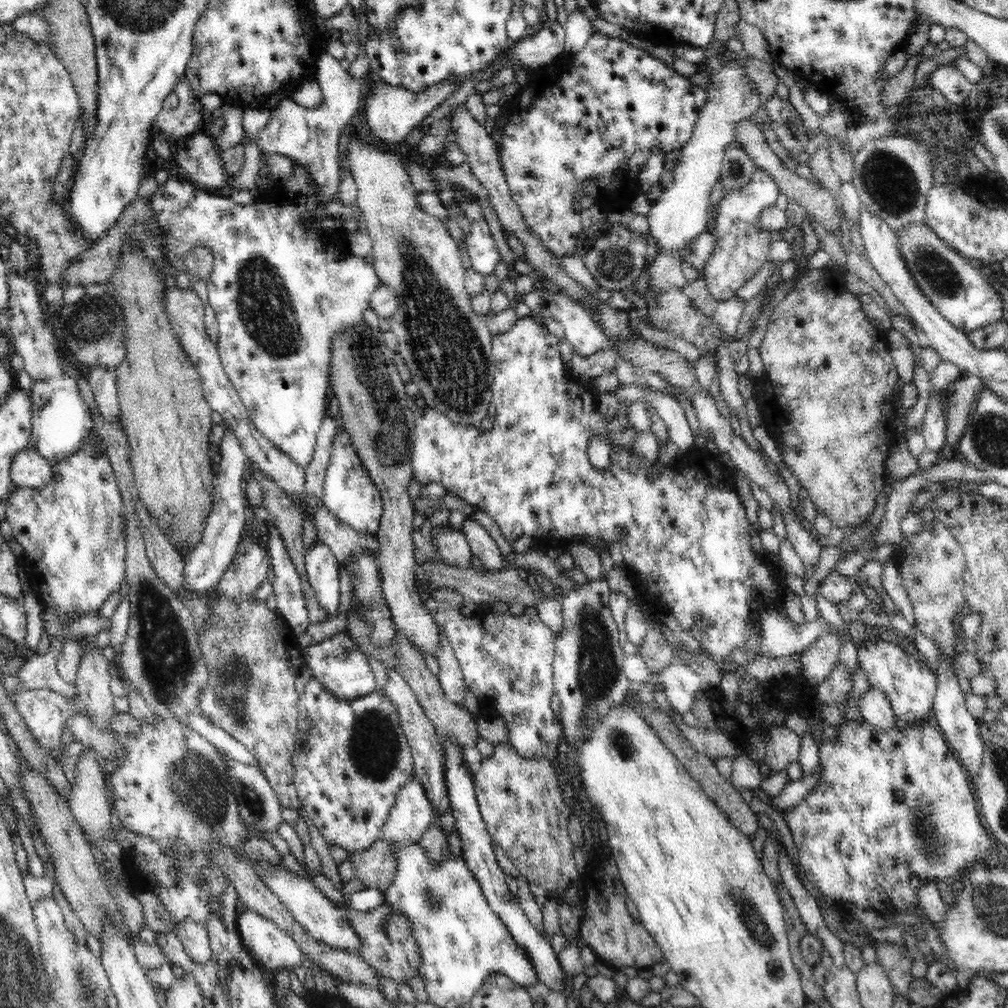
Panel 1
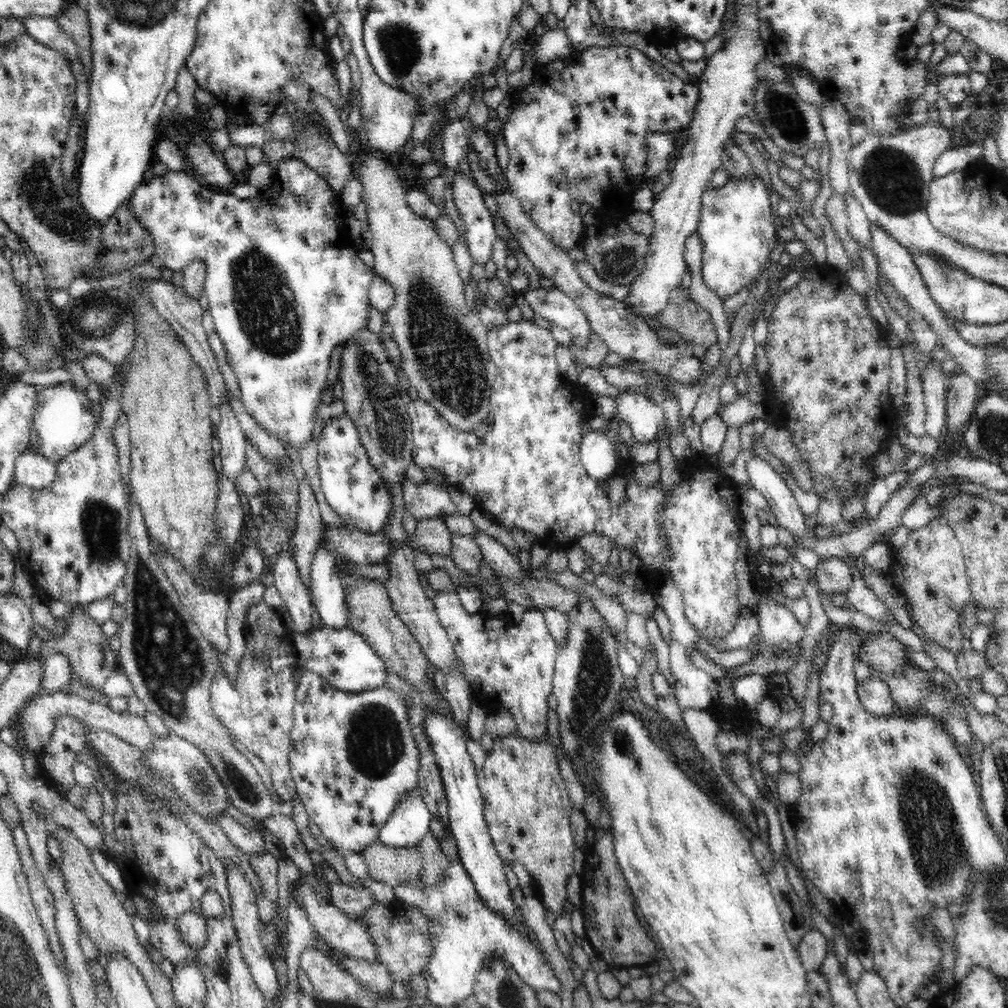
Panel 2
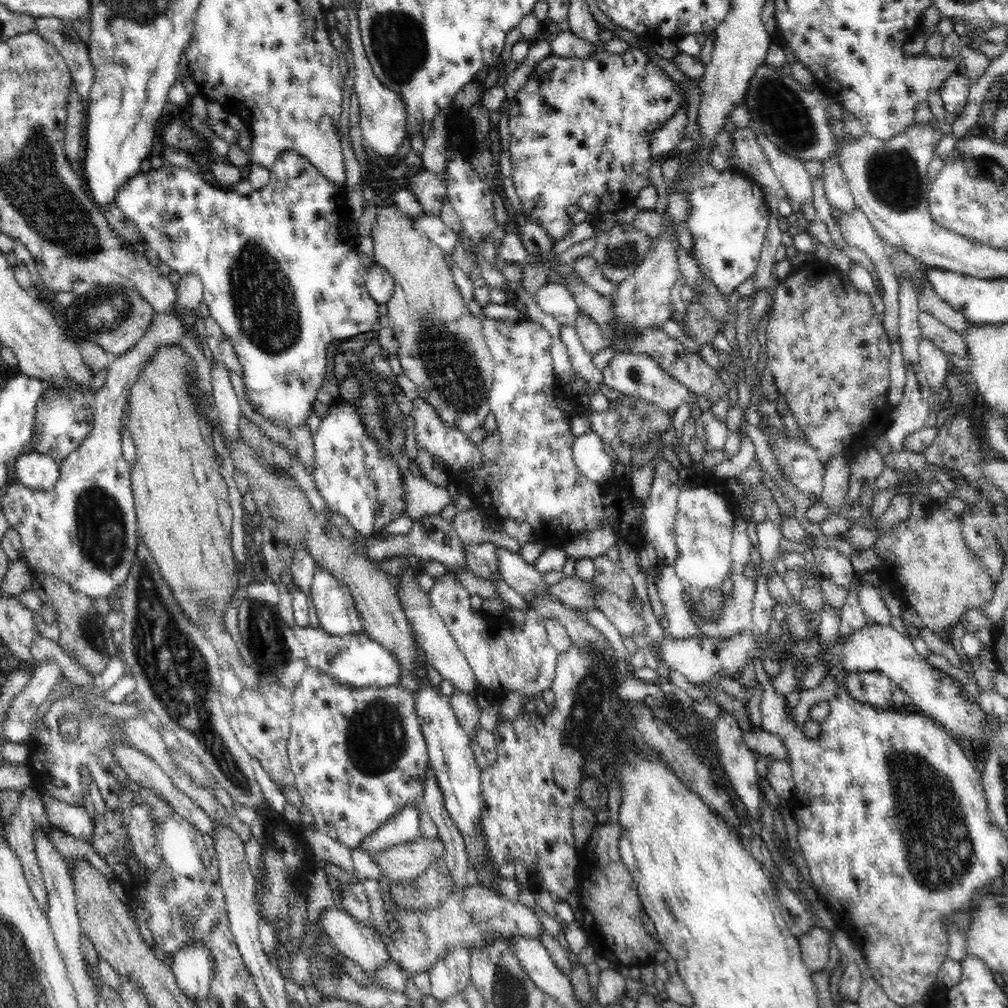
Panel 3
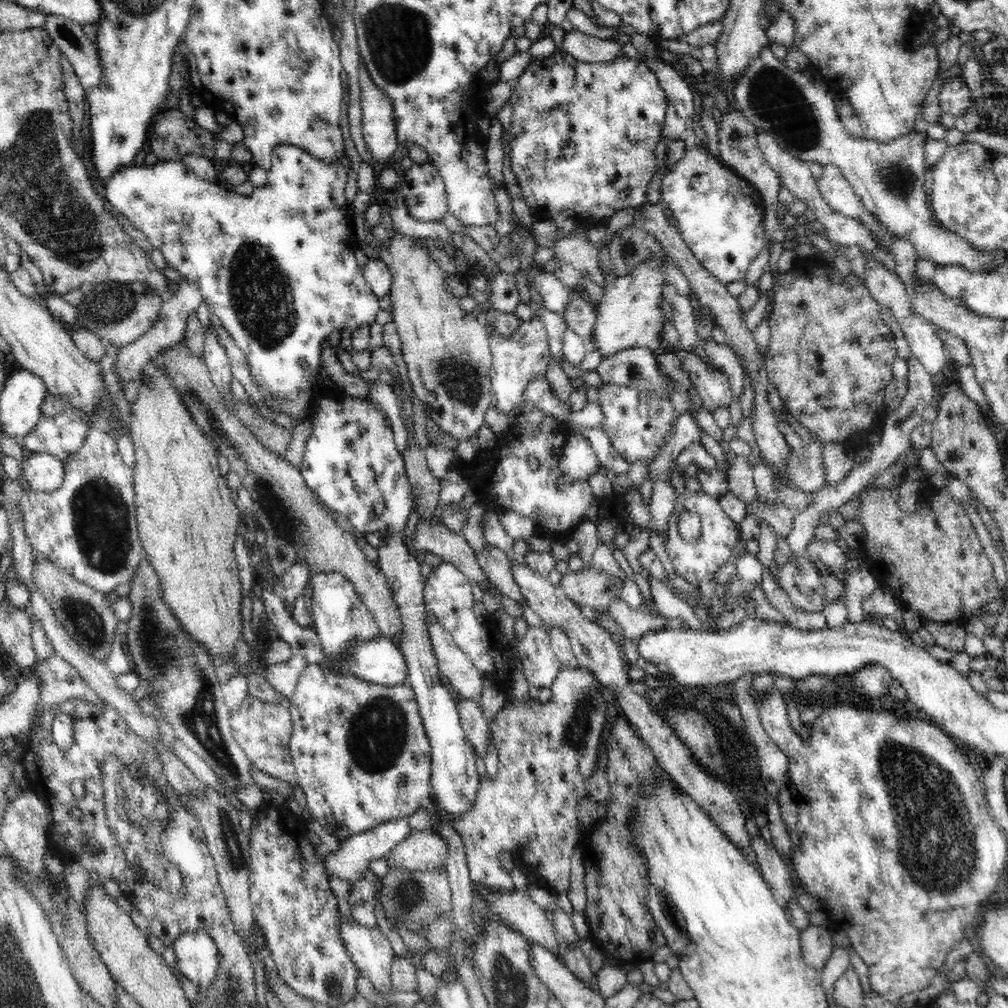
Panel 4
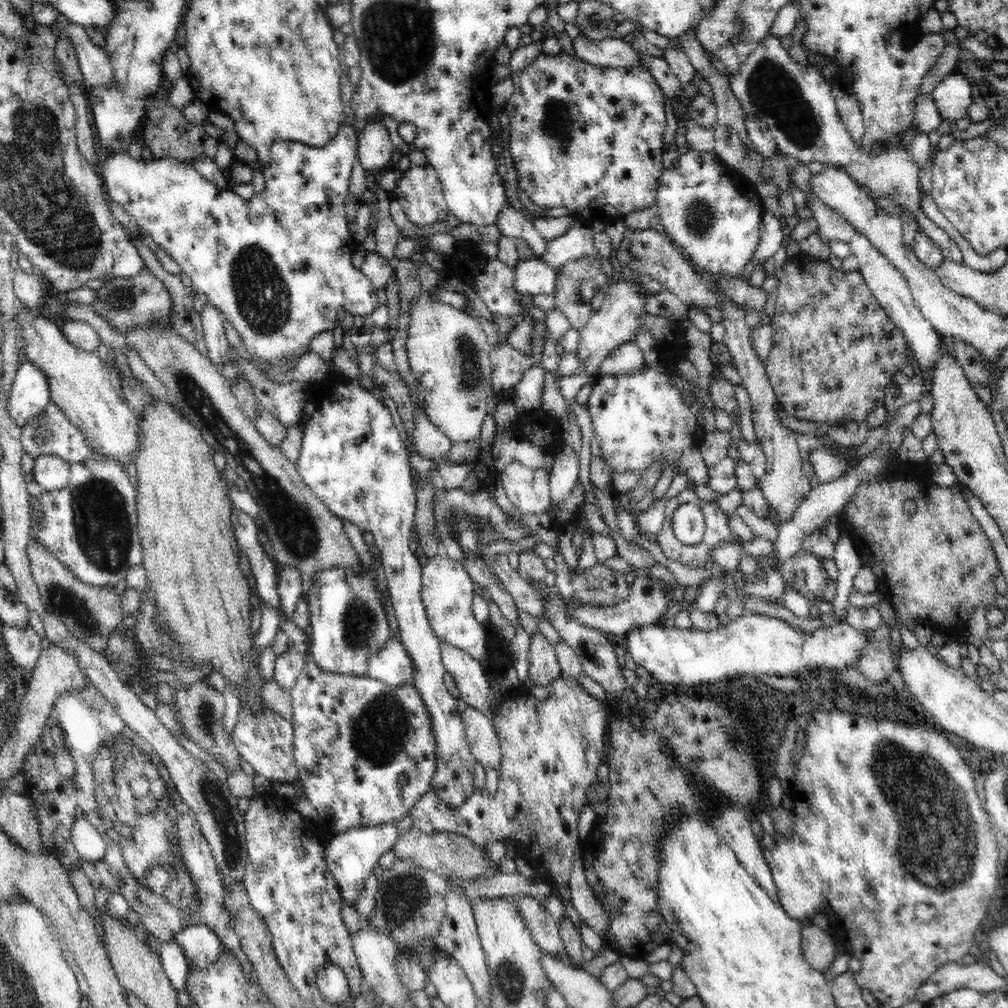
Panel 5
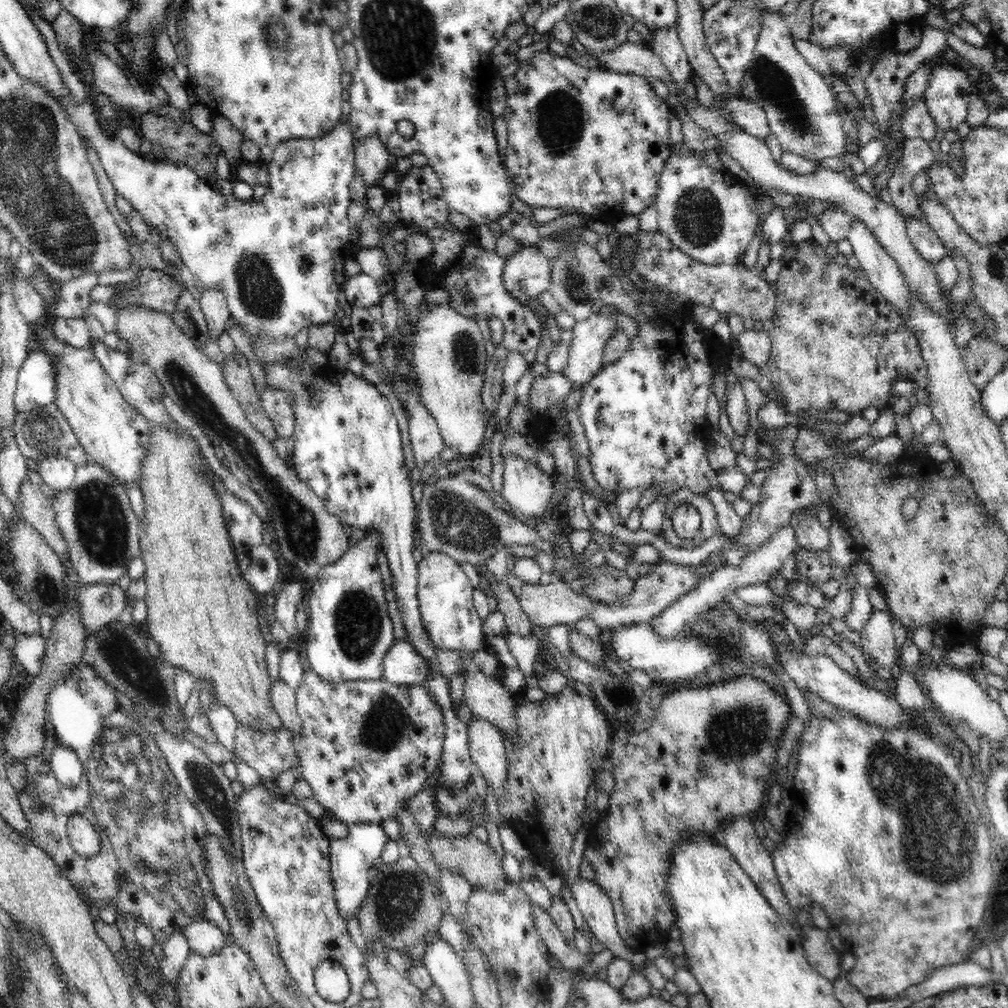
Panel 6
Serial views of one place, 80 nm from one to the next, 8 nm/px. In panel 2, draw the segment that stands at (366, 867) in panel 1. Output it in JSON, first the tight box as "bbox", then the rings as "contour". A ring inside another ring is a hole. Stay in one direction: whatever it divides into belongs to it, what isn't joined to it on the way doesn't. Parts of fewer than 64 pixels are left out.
{"bbox":[363,841,422,886],"contour":[[[382,841],[371,842],[363,851],[370,876],[378,882],[396,886],[402,879],[421,873],[422,851],[417,846],[392,847]]]}

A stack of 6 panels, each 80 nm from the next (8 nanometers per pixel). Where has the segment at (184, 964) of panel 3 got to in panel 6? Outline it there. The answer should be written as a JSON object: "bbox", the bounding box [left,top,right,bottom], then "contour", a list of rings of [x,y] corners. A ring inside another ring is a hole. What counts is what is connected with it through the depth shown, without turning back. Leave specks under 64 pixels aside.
{"bbox":[183,920,228,959],"contour":[[[201,920],[188,924],[183,929],[189,951],[202,959],[210,959],[216,955],[228,941],[214,922]]]}

